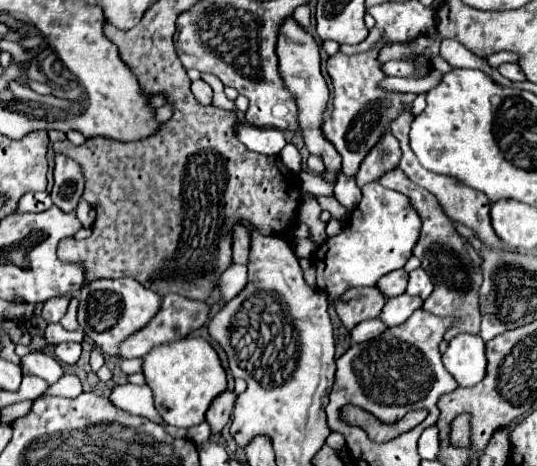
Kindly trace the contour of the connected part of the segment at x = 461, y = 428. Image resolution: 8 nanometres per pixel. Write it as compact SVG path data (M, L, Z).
M461 413L451 421L449 439L451 439L453 447L463 447L463 449L473 447L473 441L471 441L471 415L469 413Z

